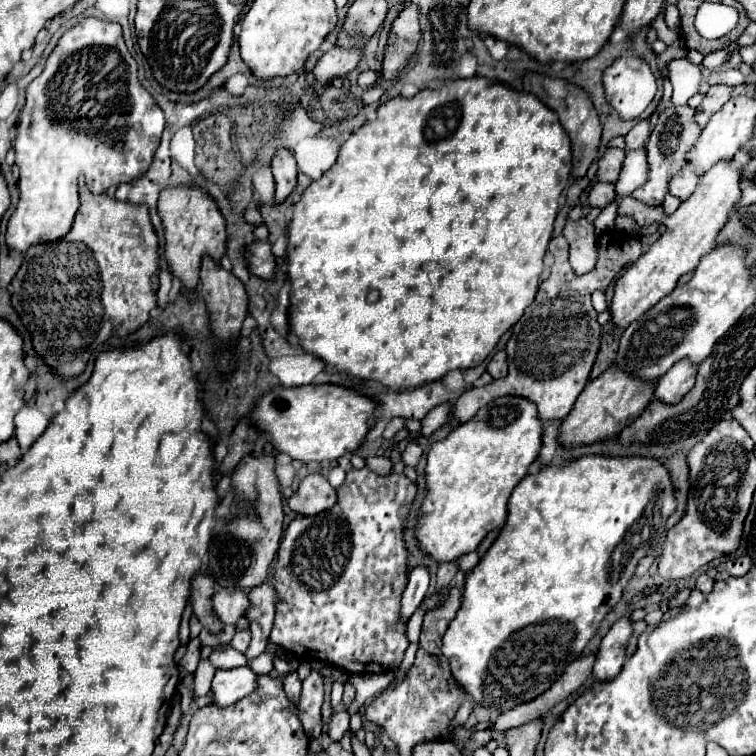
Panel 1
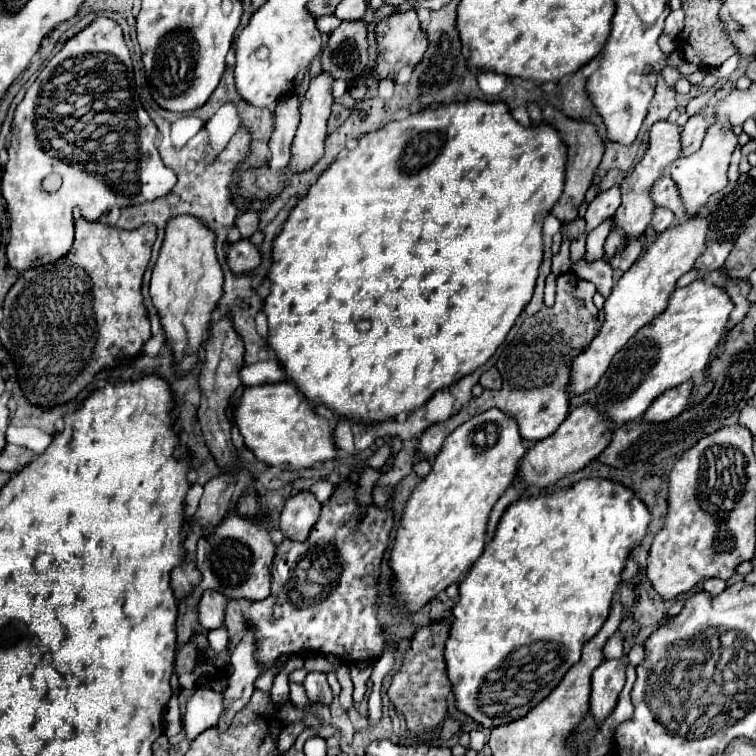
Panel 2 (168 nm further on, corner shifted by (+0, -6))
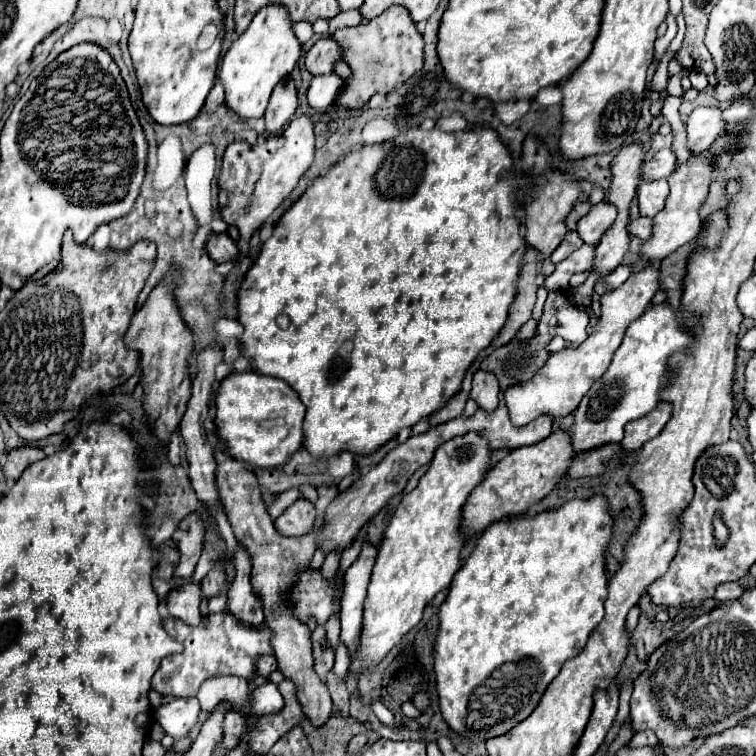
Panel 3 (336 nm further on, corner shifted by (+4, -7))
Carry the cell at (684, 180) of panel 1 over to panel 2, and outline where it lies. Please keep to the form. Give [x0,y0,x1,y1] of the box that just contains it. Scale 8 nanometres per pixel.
[651,174,683,222]

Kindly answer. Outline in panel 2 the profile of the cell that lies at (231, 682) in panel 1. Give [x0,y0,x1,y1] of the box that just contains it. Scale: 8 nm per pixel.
[183,688,225,740]

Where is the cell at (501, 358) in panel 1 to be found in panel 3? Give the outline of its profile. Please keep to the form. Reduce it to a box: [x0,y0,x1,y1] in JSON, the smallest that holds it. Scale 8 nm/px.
[471,369,499,411]

